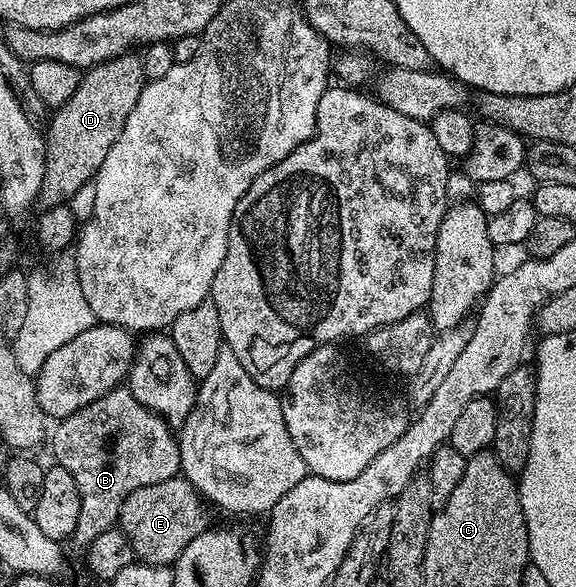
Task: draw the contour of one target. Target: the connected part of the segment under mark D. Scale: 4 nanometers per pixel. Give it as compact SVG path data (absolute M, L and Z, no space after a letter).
M136 52L106 60L81 73L74 96L53 113L56 115L46 129L46 172L38 199L41 207L65 205L82 184L95 179L98 168L102 168L102 160L106 160L106 152L110 152L118 136L122 136L122 128L126 128L134 104L138 104L145 81L144 60Z

